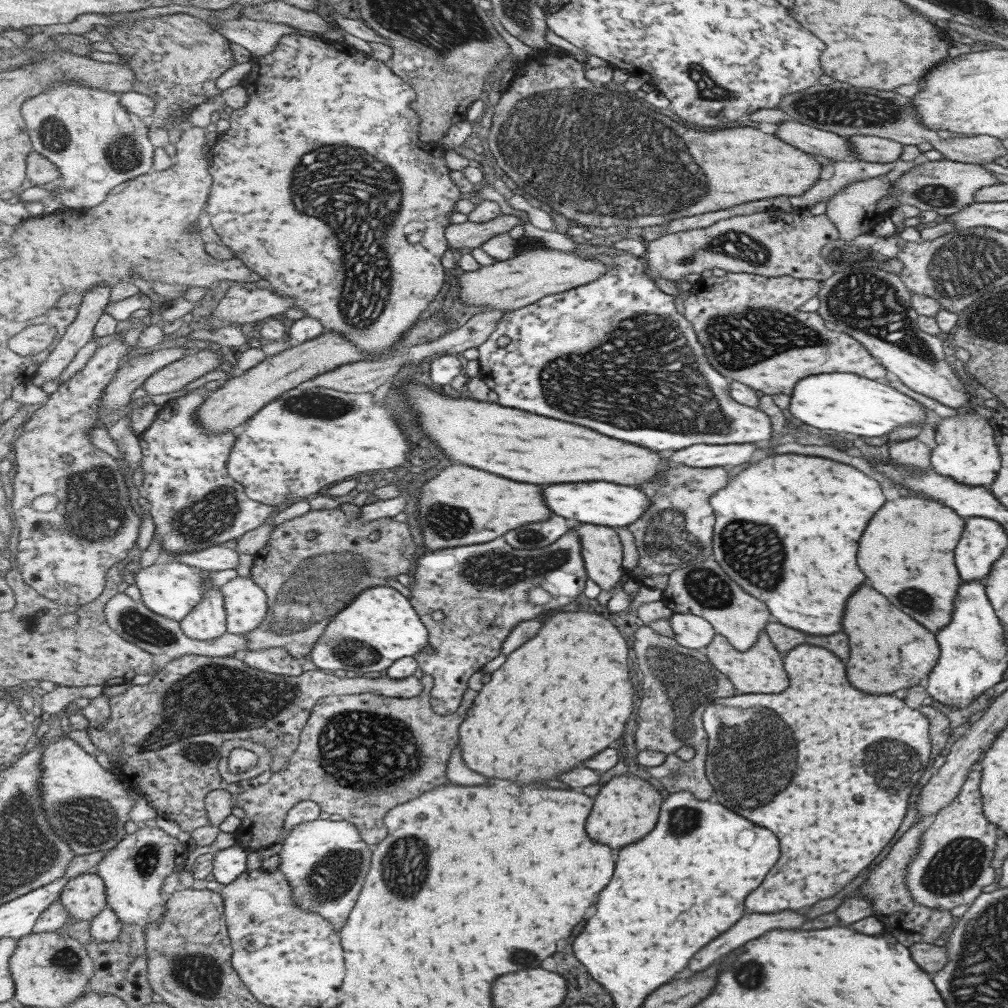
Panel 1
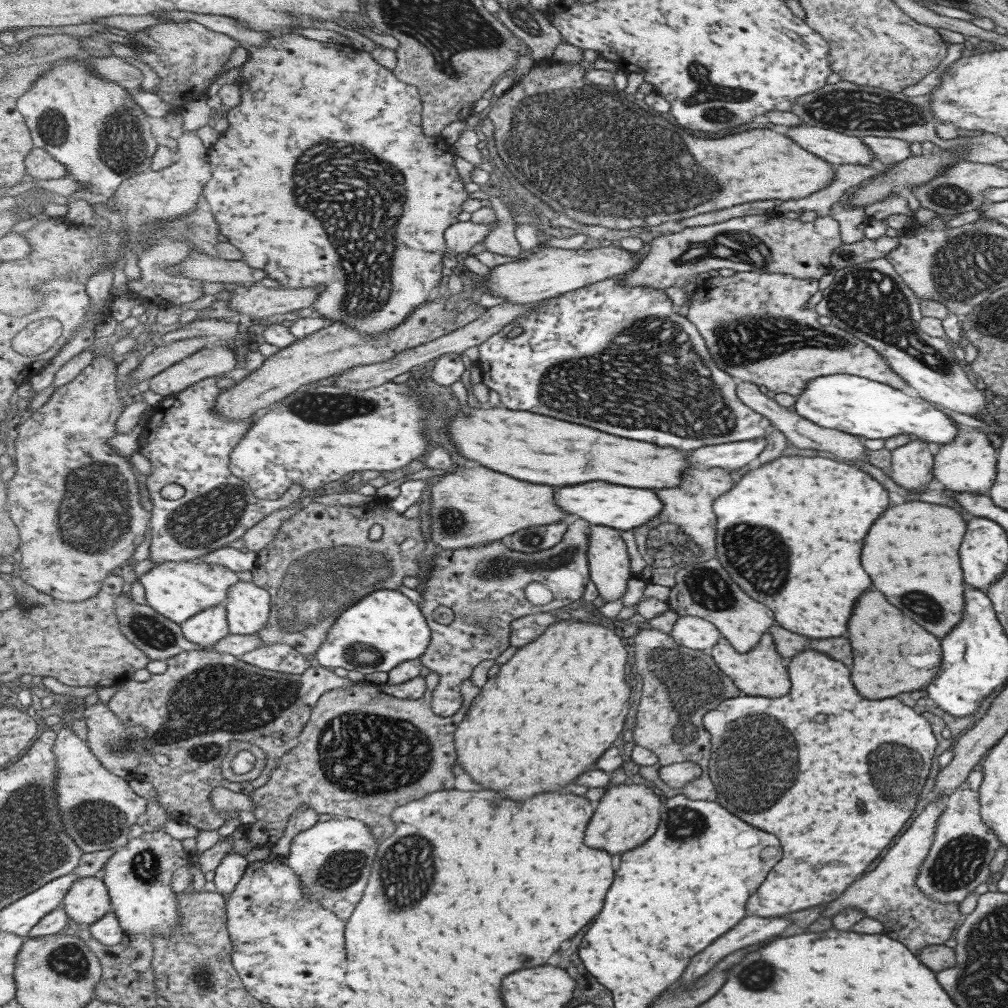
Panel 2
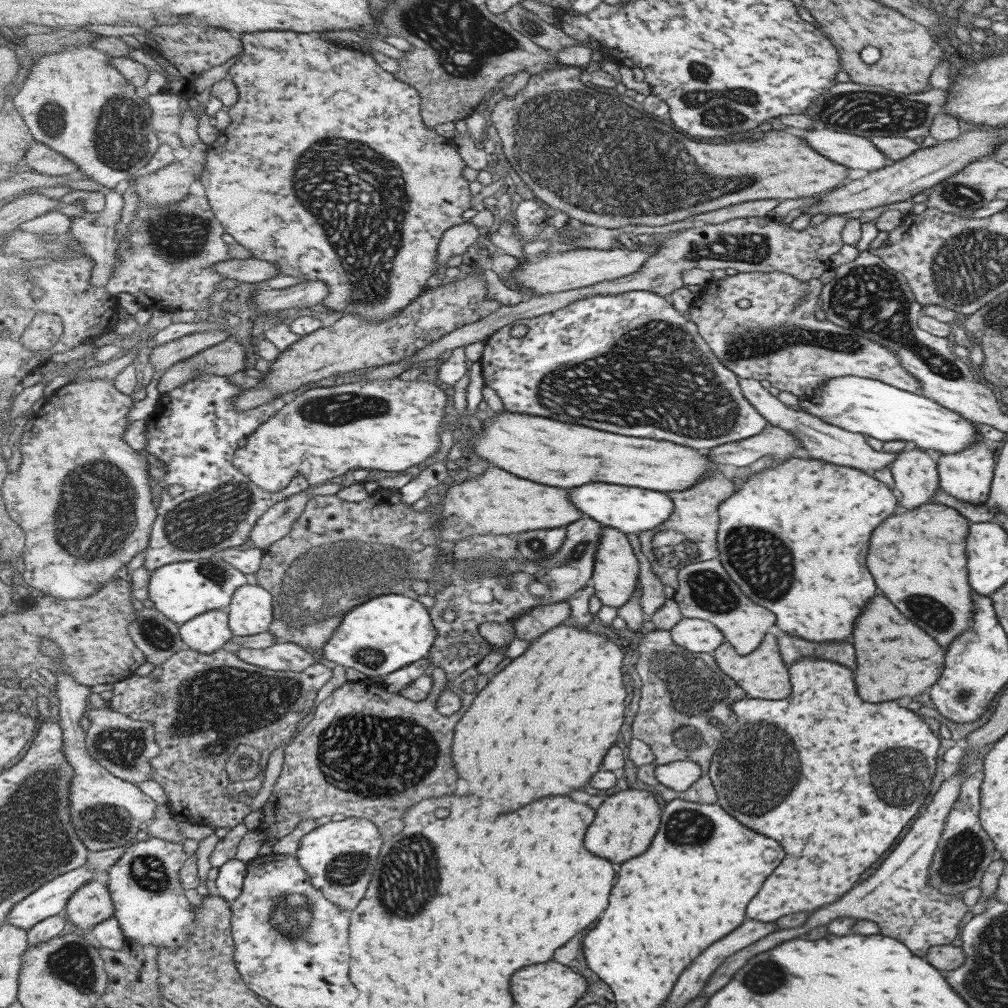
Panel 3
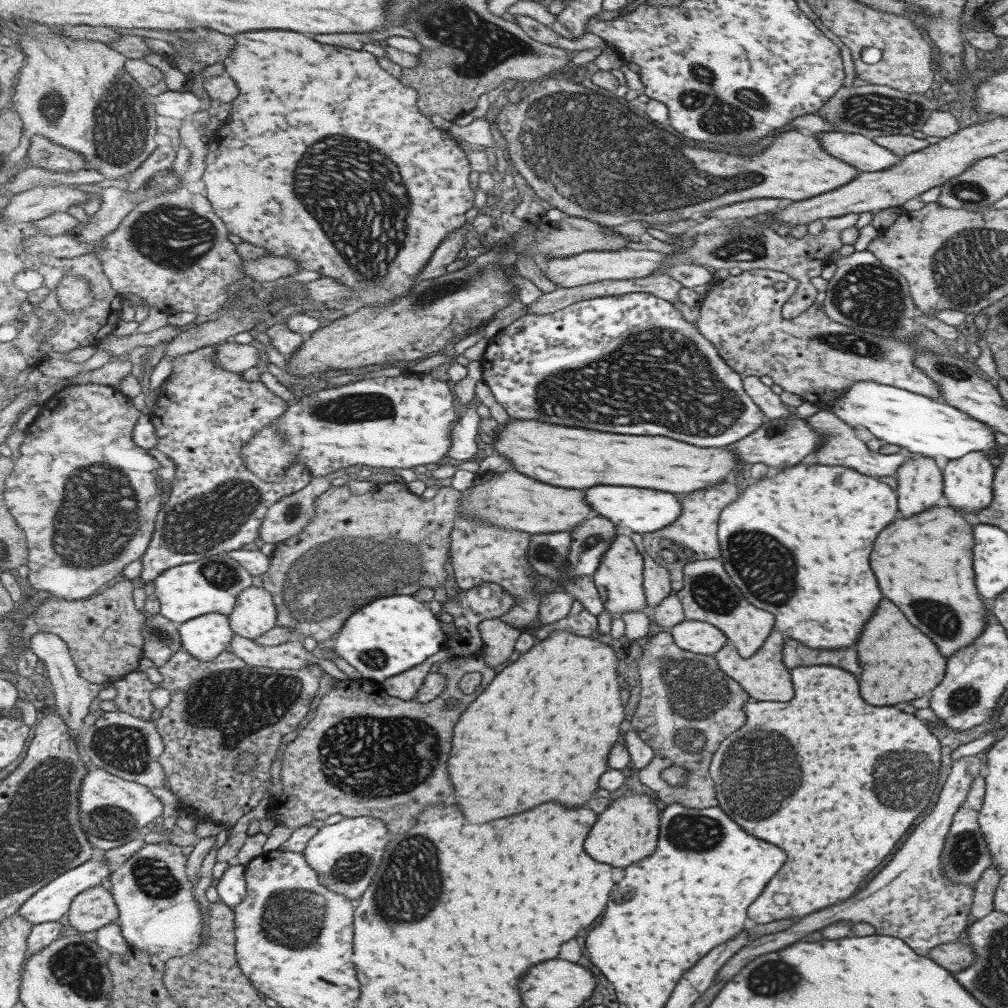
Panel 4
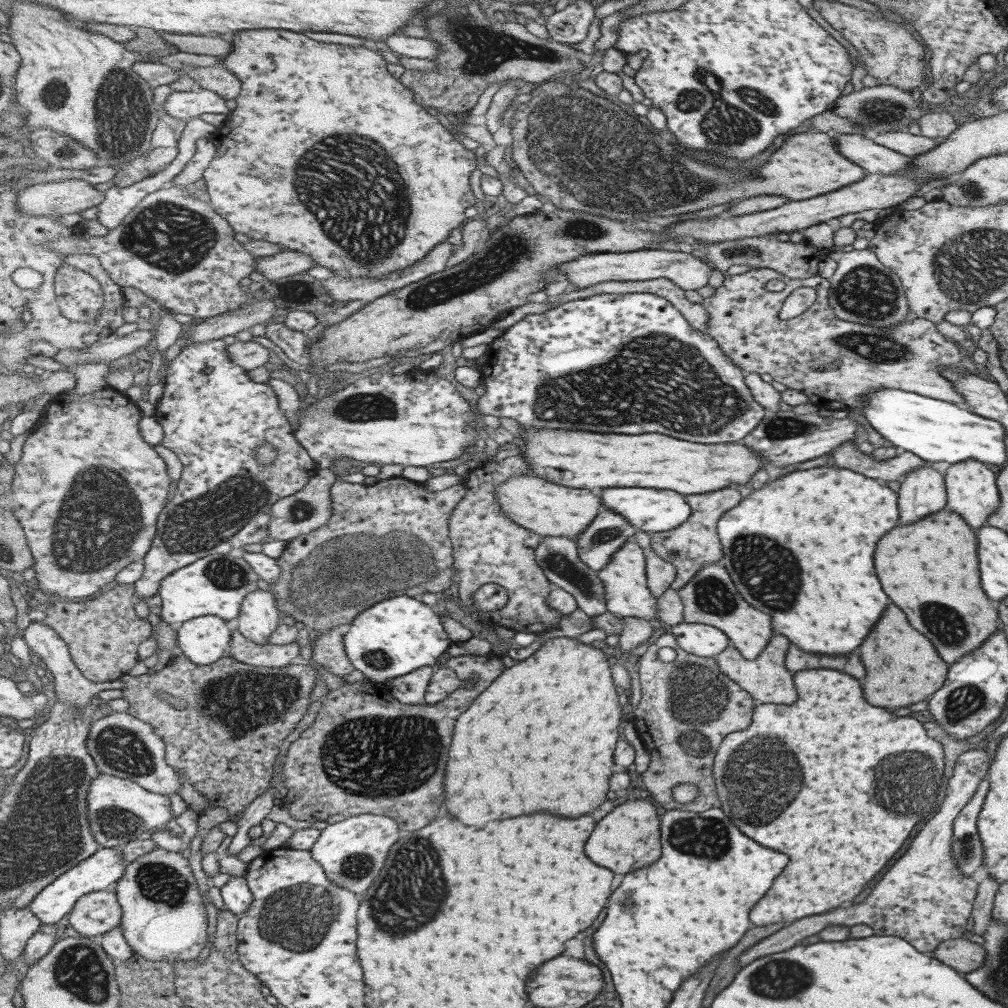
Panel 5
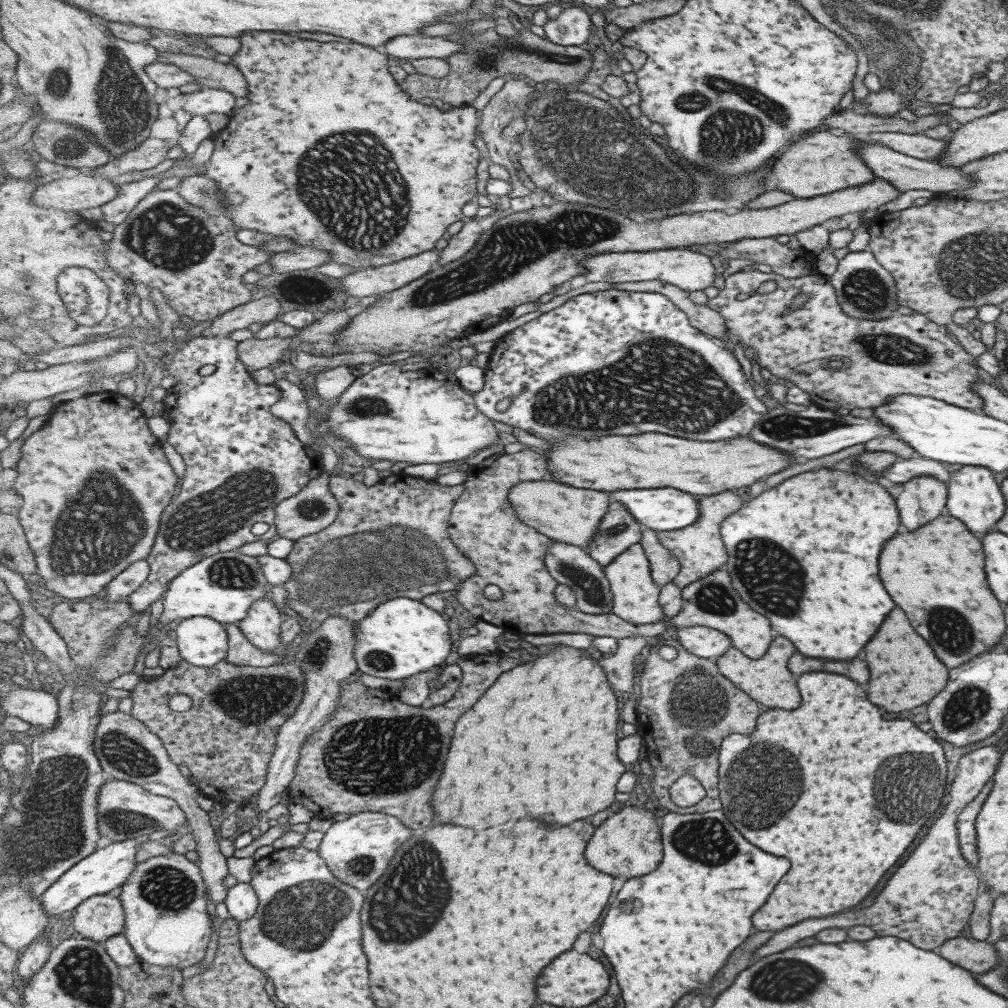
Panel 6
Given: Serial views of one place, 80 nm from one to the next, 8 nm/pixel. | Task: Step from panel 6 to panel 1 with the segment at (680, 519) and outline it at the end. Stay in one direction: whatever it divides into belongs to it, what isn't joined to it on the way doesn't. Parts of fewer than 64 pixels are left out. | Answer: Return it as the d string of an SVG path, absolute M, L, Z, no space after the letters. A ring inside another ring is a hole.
M573 482L573 484L551 484L543 486L547 506L565 519L576 519L581 523L608 527L627 527L643 518L651 506L650 498L634 486L621 486L611 482Z

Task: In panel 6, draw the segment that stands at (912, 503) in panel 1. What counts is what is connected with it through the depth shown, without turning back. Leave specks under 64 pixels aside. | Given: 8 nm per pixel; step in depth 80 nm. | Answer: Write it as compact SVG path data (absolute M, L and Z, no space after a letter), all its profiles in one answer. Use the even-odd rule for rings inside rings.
M945 513L913 532L895 534L879 552L883 588L947 668L990 651L1003 640L1002 604L987 586L983 563L980 539Z

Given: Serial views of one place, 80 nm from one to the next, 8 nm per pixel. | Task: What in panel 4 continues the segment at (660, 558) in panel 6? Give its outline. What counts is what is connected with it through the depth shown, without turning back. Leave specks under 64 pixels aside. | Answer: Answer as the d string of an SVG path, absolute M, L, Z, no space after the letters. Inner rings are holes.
M630 533L630 537L634 540L639 552L644 556L644 585L649 612L652 612L671 594L671 573L664 566L657 564L655 559L647 552L644 534Z

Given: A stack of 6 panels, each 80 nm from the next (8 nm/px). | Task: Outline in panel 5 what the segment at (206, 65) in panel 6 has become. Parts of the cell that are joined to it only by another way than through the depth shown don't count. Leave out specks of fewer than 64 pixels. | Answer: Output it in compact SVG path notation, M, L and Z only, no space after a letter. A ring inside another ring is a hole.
M224 63L207 67L197 67L197 69L187 68L186 73L195 80L197 87L216 92L225 98L225 100L236 99L241 94L242 80L234 72L227 69Z

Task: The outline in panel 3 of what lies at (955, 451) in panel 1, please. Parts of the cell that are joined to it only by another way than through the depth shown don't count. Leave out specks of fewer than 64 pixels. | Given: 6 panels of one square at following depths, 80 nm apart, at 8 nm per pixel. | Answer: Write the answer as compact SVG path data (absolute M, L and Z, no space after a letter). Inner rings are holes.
M981 438L959 452L940 454L936 464L938 486L949 496L962 500L967 508L981 507L989 494L993 469L993 449Z

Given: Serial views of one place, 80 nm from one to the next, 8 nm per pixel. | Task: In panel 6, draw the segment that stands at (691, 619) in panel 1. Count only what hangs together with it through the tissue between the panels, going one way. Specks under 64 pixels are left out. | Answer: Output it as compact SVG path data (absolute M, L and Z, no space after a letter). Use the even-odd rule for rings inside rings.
M706 626L680 628L677 630L677 638L689 652L704 659L715 660L731 648L728 636Z

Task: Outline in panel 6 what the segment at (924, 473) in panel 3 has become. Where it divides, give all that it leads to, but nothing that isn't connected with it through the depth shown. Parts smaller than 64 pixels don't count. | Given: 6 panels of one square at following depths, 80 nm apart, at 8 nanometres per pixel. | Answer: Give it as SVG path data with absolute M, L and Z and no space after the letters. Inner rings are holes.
M921 475L911 477L907 482L901 484L901 492L894 498L899 510L899 524L903 530L915 530L919 524L933 520L936 516L942 515L946 505L946 484L936 478Z

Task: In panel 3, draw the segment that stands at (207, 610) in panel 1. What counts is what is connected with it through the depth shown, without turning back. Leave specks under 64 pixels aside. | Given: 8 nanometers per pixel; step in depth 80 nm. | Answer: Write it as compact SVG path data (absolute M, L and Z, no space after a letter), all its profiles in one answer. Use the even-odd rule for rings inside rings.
M224 609L196 616L180 625L180 633L189 648L207 654L226 648L235 635L230 627L229 612Z

